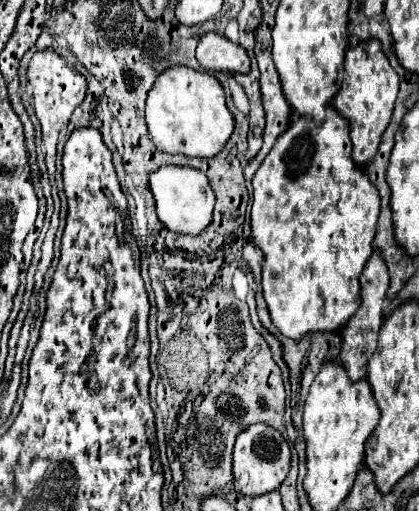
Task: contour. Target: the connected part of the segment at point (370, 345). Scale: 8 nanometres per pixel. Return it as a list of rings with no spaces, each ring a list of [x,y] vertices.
[[[374,253],[368,259],[368,263],[362,271],[362,277],[360,277],[360,301],[362,303],[360,303],[358,311],[352,315],[352,319],[346,323],[346,327],[340,331],[340,337],[342,337],[340,363],[352,381],[360,381],[366,377],[366,363],[378,343],[378,329],[382,325],[382,303],[386,299],[388,285],[390,285],[390,277],[388,277],[386,263],[380,257],[380,253]]]

